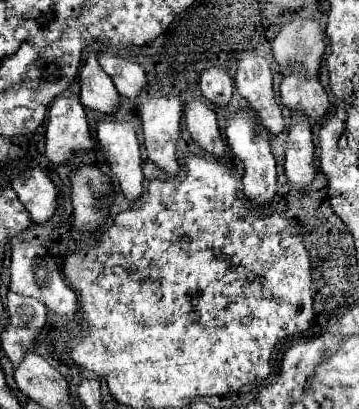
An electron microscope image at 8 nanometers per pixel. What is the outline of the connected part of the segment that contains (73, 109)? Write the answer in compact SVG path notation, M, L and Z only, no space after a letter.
M58 96L48 112L46 156L54 164L64 164L76 152L92 148L94 140L90 136L82 102L74 96Z

